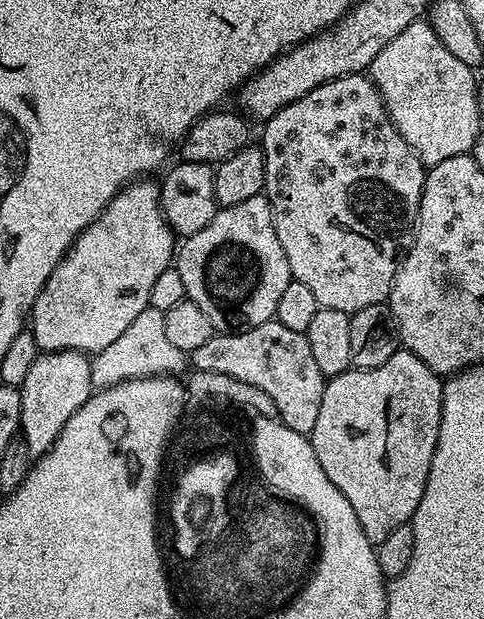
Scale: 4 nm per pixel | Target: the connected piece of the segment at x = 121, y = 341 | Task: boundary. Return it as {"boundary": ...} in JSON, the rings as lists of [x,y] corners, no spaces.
{"boundary":[[[148,306],[127,325],[126,331],[116,341],[111,341],[107,349],[96,352],[91,359],[91,381],[94,388],[119,385],[128,379],[146,379],[152,375],[180,376],[181,370],[187,367],[186,352],[176,347],[169,338],[163,322],[165,313]]]}

